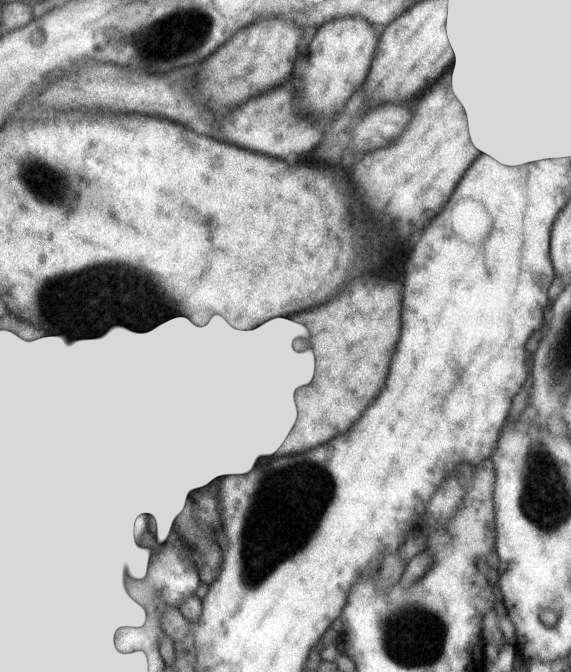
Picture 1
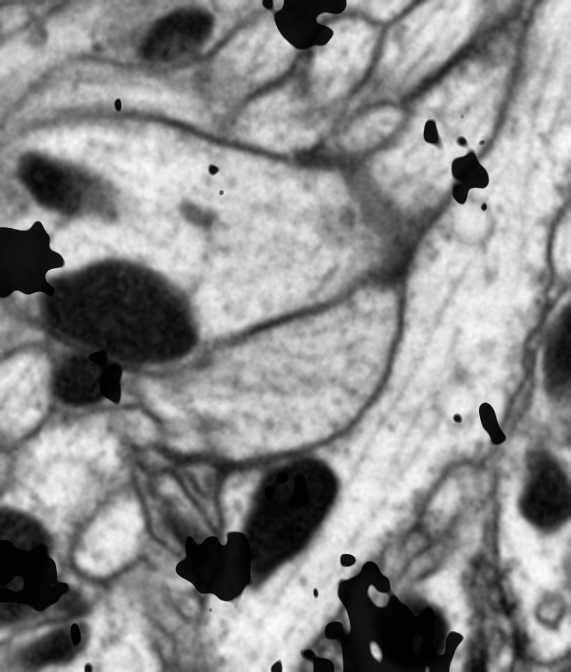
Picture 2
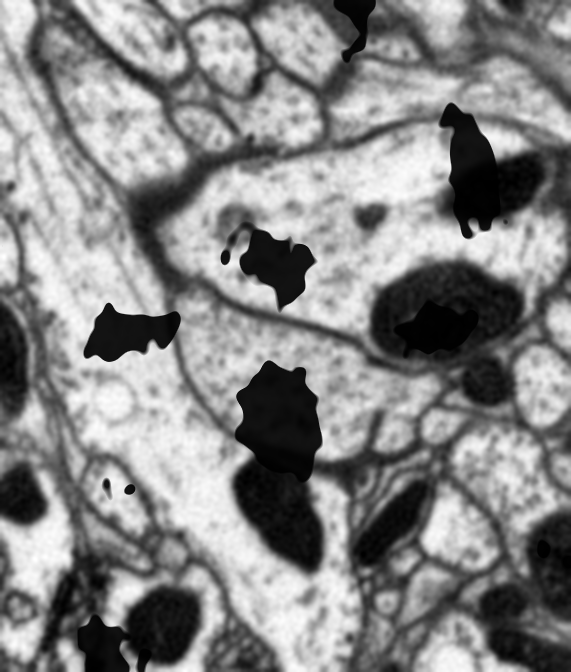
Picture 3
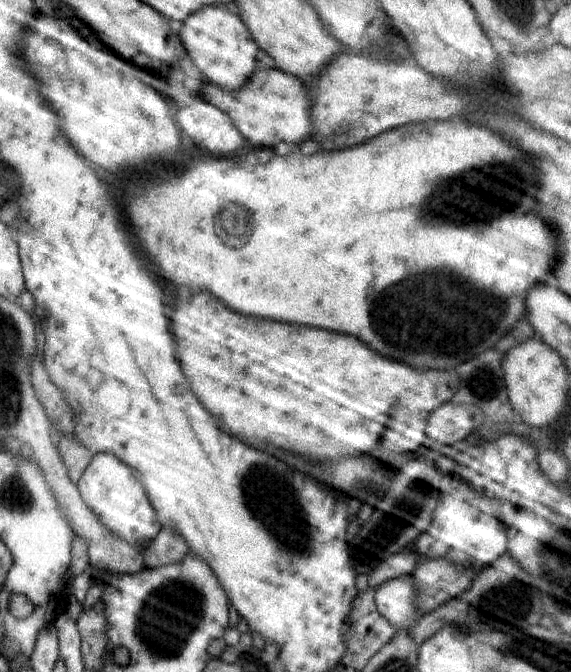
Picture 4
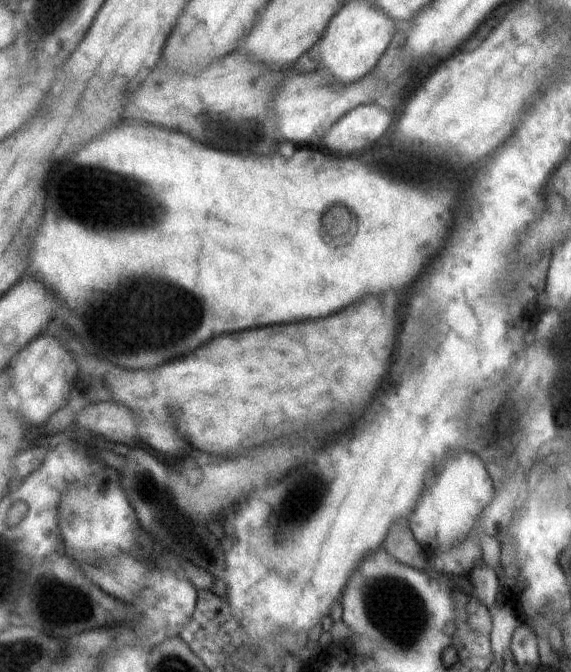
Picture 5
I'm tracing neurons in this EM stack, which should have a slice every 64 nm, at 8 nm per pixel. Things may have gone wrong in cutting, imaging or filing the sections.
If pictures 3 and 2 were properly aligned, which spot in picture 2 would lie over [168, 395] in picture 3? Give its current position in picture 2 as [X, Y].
[402, 395]

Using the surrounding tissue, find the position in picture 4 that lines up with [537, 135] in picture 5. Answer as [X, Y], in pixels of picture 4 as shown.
[33, 135]

